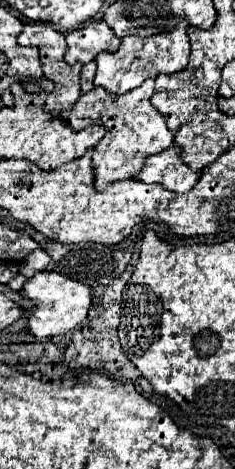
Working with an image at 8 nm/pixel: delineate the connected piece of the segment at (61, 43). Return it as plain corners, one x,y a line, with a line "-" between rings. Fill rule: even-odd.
28,22
22,34
18,36
18,44
46,48
46,56
50,56
50,64
54,64
54,56
58,56
58,52
66,52
64,34
52,30
52,26
46,22

